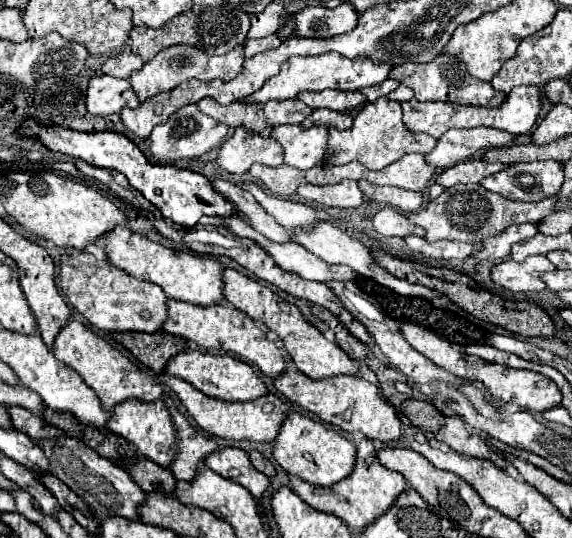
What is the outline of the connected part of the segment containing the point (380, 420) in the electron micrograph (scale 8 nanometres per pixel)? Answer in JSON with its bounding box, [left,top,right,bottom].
[274,370,402,444]

